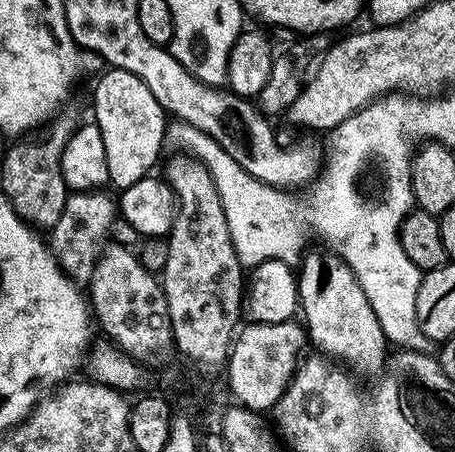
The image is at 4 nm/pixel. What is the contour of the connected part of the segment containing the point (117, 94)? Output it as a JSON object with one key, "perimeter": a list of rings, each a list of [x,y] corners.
{"perimeter":[[[109,67],[104,71],[93,89],[91,117],[103,141],[111,185],[122,191],[154,172],[153,164],[167,141],[167,114],[143,79],[122,69]]]}

